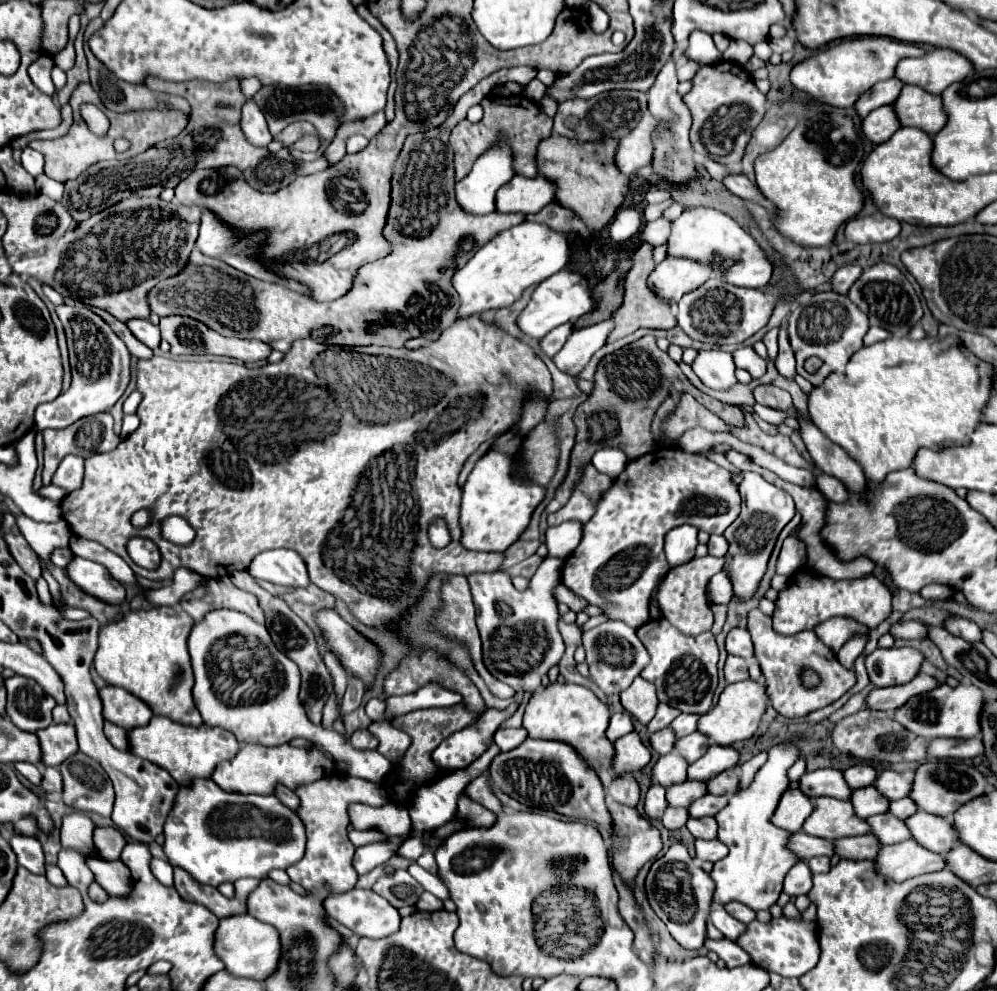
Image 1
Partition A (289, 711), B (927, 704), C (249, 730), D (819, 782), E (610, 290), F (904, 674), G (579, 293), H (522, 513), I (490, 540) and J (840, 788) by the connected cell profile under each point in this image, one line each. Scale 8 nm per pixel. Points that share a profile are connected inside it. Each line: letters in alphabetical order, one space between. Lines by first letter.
A C
B
D J
E
F
G
H I

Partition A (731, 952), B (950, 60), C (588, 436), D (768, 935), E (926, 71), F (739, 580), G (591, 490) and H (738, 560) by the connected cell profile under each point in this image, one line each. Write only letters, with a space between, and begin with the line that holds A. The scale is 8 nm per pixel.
A
B E
C
D
F H
G

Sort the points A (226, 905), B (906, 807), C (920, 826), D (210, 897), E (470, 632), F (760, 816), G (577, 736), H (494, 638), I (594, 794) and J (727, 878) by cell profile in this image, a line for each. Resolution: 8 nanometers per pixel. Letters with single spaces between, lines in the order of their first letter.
A D
B
C
E
F J
G
H
I

